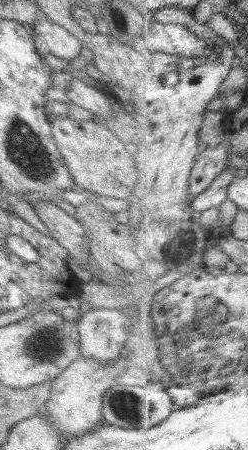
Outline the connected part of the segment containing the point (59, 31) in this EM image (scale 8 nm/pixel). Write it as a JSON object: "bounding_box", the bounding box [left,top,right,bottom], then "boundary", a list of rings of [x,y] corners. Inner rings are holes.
{"bounding_box":[32,18,81,62],"boundary":[[[40,18],[34,23],[32,32],[44,44],[46,51],[52,54],[52,58],[69,62],[79,56],[81,46],[78,40],[64,28]]]}

